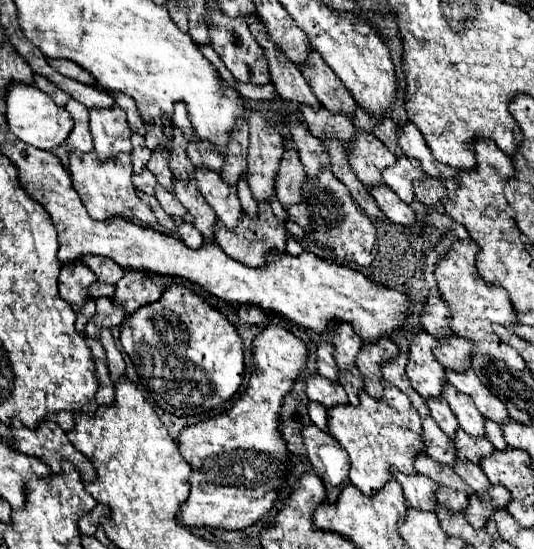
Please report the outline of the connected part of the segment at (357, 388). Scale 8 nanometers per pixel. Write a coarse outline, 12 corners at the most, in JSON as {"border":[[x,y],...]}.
{"border":[[359,369],[339,373],[339,383],[357,407],[359,395],[365,391]]}

